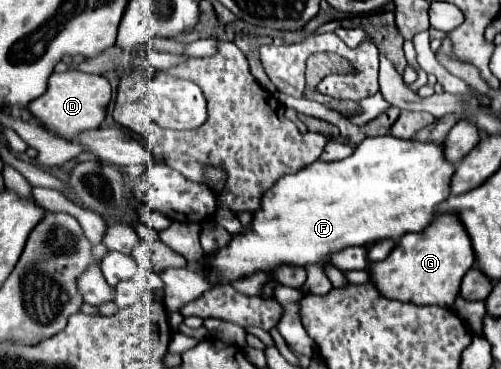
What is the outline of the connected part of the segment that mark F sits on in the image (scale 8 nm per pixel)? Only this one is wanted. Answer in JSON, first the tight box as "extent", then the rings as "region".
{"extent":[205,135,457,283],"region":[[[391,135],[369,137],[361,141],[355,153],[347,159],[333,163],[315,161],[295,175],[281,177],[277,185],[263,195],[261,209],[253,213],[251,229],[245,229],[245,235],[233,237],[229,247],[205,261],[209,265],[207,277],[211,281],[231,283],[255,271],[273,273],[277,265],[305,267],[307,263],[323,261],[327,255],[351,245],[365,245],[381,239],[397,241],[405,233],[419,233],[435,221],[437,207],[451,195],[449,185],[455,169],[457,165],[445,159],[443,143],[421,143]]]}

